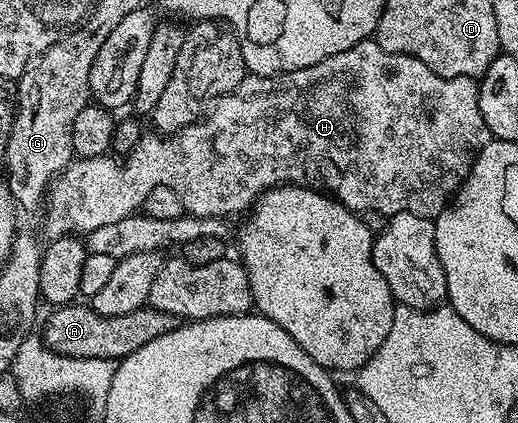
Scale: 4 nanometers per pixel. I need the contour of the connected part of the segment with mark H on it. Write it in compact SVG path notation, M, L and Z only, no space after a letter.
M372 38L350 46L350 50L342 50L342 54L322 58L322 62L314 62L314 66L306 66L302 70L281 72L278 76L245 75L244 80L238 82L238 86L232 92L226 93L223 98L217 100L207 115L197 120L195 124L186 125L185 128L169 136L164 134L153 135L142 135L132 152L123 157L122 162L124 164L119 164L121 161L111 155L73 159L72 163L52 181L48 190L46 211L43 213L43 216L45 215L44 232L48 238L67 236L77 230L87 234L98 230L98 226L106 226L110 222L119 222L121 218L126 218L137 210L143 209L146 198L150 194L150 190L154 190L154 186L170 186L170 190L174 190L174 194L178 194L185 213L189 216L228 218L231 212L244 214L271 188L281 184L290 184L298 188L313 188L318 192L323 192L339 200L340 203L345 204L348 209L357 214L362 214L366 210L378 210L378 214L389 218L400 212L435 218L439 216L442 209L448 207L452 197L464 183L477 154L488 145L489 140L493 139L491 130L486 126L486 118L482 118L480 86L473 77L446 78L442 74L430 70L430 66L426 66L426 62L418 62L418 58L382 50L382 46Z

